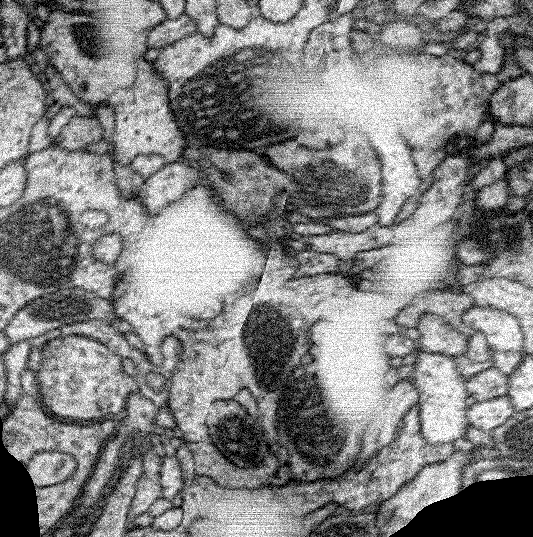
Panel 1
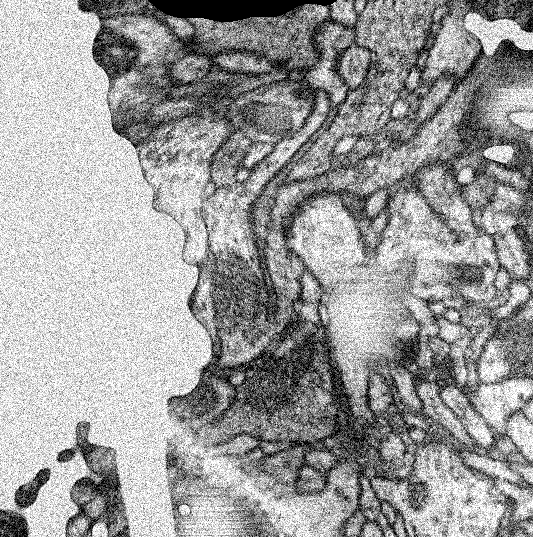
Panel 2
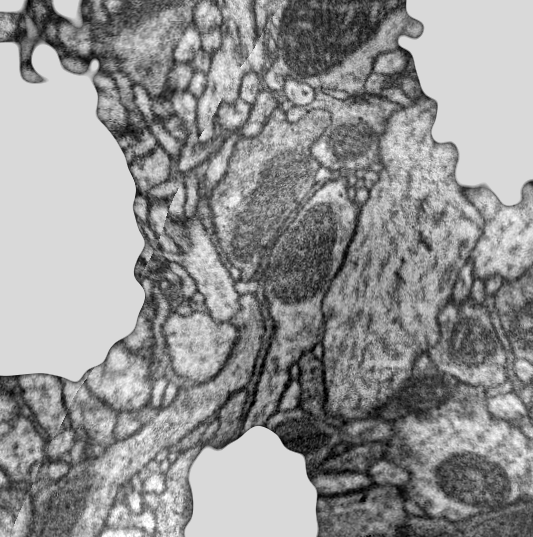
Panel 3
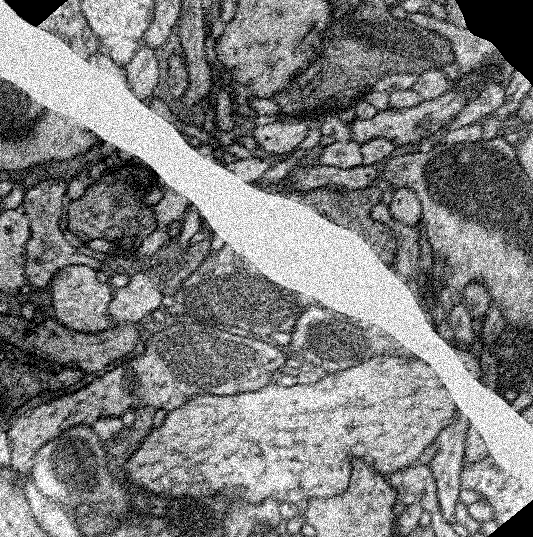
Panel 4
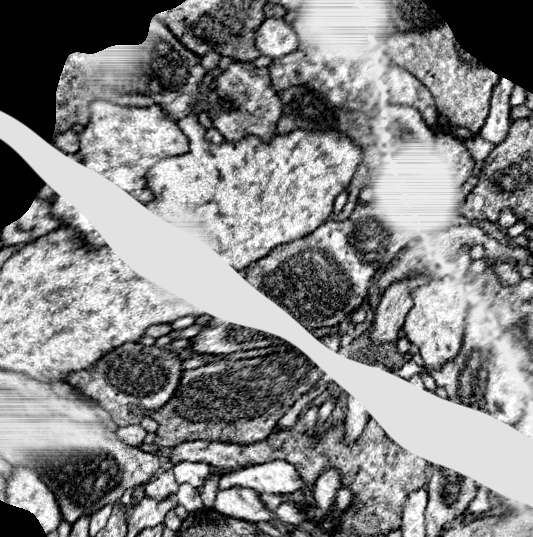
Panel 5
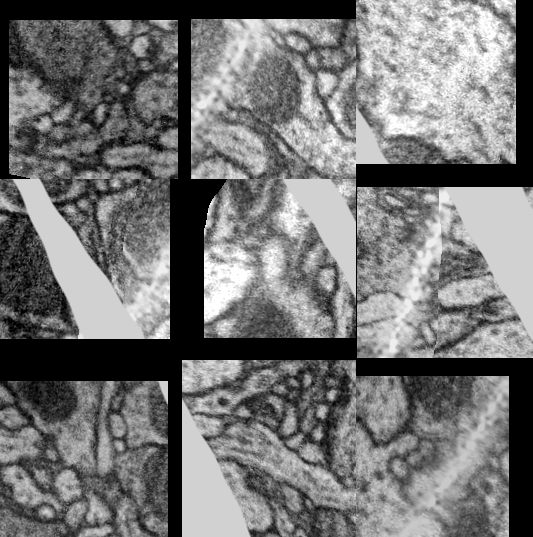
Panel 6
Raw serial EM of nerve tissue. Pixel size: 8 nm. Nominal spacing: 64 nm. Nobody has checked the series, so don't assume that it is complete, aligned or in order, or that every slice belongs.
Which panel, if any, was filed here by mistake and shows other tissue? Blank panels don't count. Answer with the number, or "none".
1

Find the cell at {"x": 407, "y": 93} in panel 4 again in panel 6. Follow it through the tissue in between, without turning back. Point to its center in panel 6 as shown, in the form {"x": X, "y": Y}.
{"x": 22, "y": 491}

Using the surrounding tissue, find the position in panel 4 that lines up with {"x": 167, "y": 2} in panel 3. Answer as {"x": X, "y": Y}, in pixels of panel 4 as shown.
{"x": 413, "y": 50}

